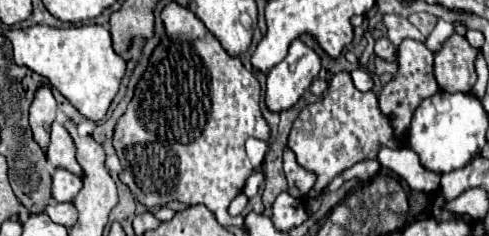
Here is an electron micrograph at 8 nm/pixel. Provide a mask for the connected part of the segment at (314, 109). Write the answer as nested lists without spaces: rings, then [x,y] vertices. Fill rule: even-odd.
[[[339,72],[331,78],[323,98],[301,110],[289,134],[289,148],[297,154],[297,162],[317,174],[315,192],[325,190],[337,174],[355,162],[377,158],[381,146],[399,148],[401,142],[395,140],[389,120],[381,114],[377,96],[373,92],[359,92],[349,72]]]

